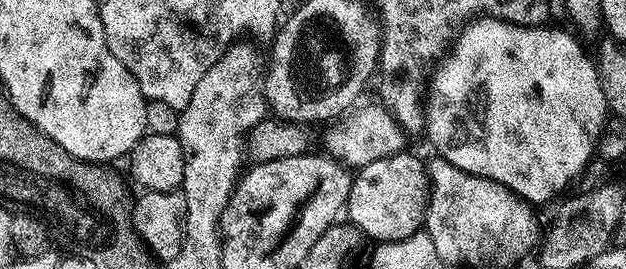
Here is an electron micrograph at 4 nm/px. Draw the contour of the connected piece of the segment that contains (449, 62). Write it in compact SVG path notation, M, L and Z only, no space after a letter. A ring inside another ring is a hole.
M475 16L466 23L468 25L463 31L454 35L450 43L451 51L439 62L435 71L430 71L429 81L425 86L425 105L423 106L423 120L425 123L425 135L431 141L434 153L438 157L449 160L457 168L469 172L473 176L481 176L509 188L519 198L538 204L547 202L554 194L562 192L567 182L573 181L583 172L588 161L590 161L597 150L599 133L603 131L603 124L609 117L607 101L603 85L599 79L598 65L589 55L583 51L584 43L570 29L558 30L555 26L540 24L538 26L518 26L513 22L506 22L501 18L490 16Z

